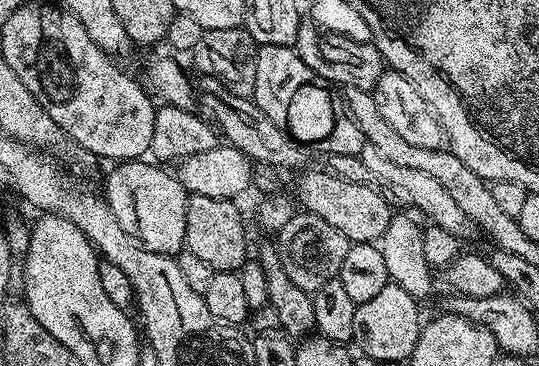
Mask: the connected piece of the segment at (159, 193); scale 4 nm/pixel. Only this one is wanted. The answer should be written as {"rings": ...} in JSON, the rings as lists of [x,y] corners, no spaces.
{"rings":[[[148,160],[122,161],[112,166],[105,181],[103,196],[111,207],[119,227],[127,231],[147,251],[176,255],[182,252],[187,227],[187,203],[190,194],[168,168],[160,164],[148,165]]]}

